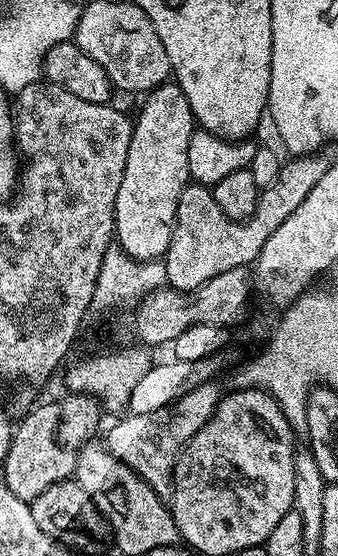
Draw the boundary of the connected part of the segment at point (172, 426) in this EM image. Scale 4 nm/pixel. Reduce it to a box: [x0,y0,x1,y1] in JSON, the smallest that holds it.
[106,382,222,502]

